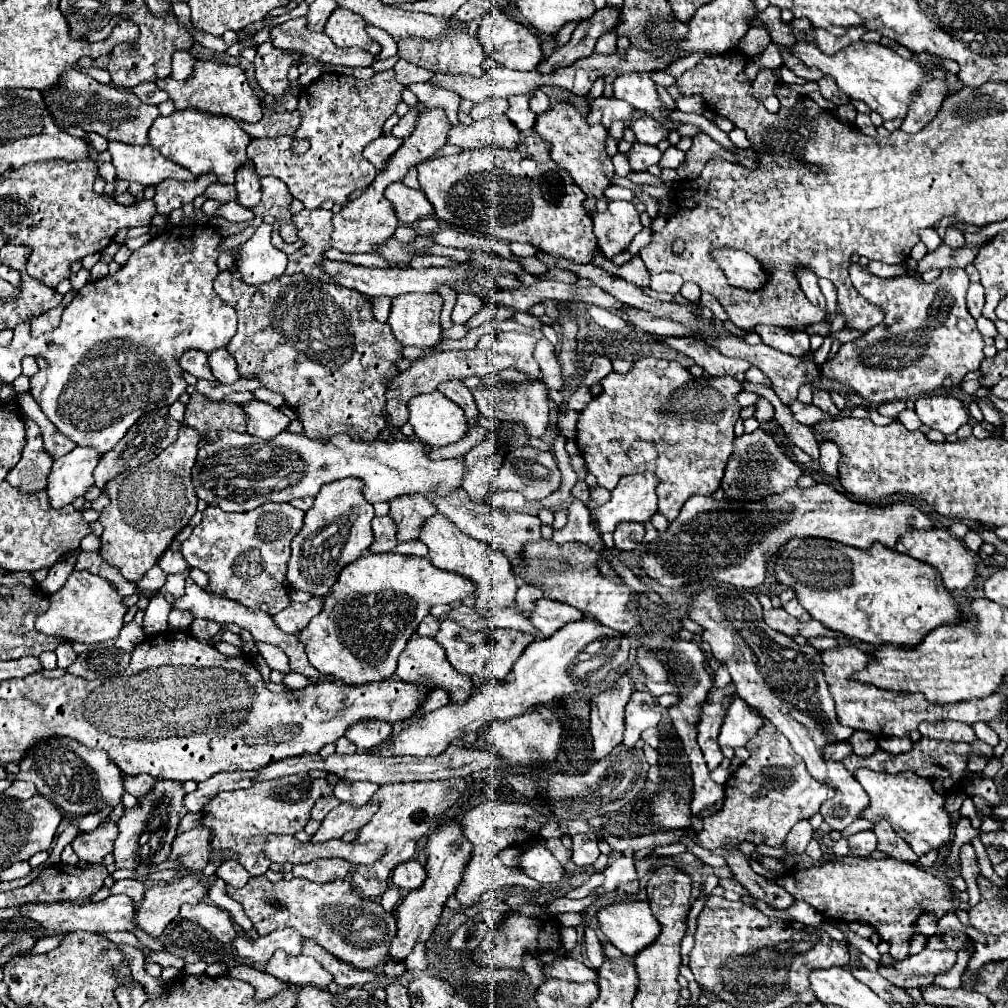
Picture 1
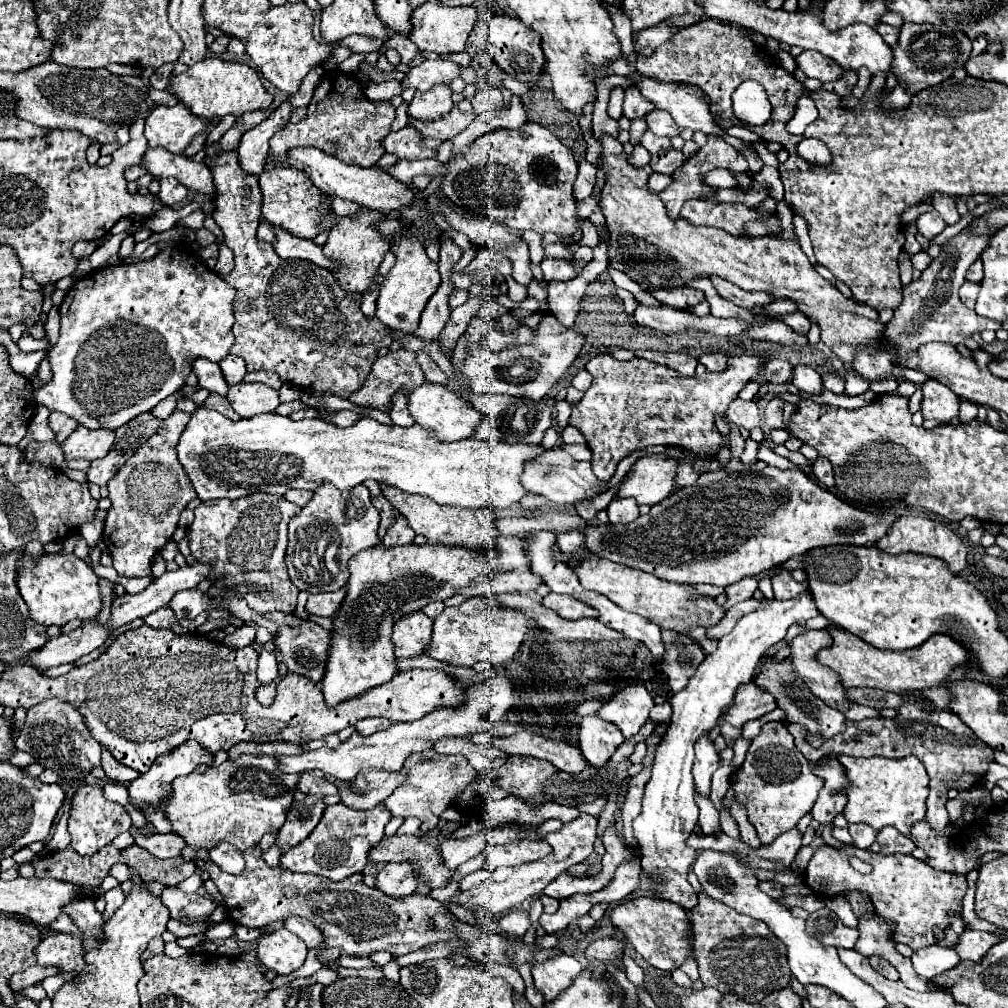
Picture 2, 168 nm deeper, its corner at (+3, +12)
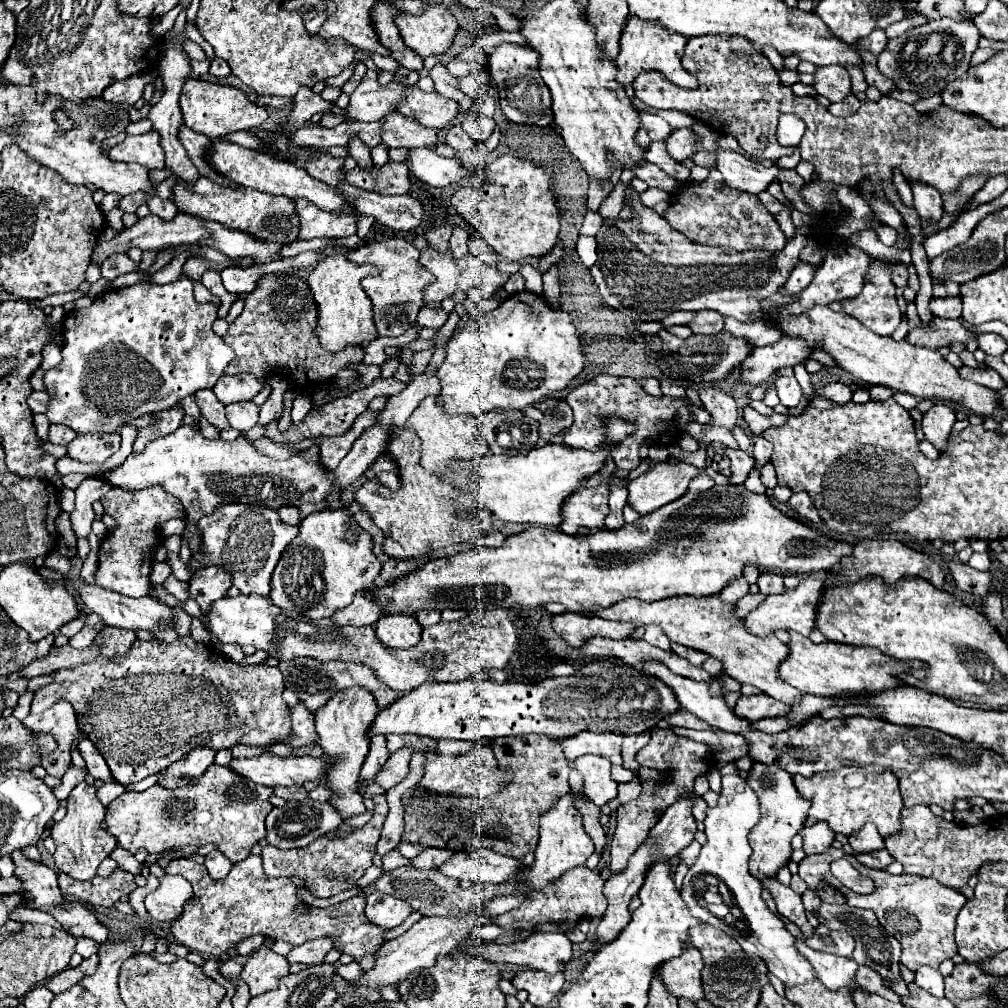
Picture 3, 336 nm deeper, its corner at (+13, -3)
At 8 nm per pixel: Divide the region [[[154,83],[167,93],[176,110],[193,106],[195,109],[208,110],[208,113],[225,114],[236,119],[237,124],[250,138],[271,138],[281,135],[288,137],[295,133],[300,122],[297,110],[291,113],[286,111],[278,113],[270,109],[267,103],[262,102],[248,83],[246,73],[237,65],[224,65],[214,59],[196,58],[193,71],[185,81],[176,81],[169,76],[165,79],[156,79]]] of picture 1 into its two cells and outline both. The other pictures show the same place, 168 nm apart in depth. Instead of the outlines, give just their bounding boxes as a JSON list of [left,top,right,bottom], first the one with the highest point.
[[154,58,263,123],[237,102,300,138]]

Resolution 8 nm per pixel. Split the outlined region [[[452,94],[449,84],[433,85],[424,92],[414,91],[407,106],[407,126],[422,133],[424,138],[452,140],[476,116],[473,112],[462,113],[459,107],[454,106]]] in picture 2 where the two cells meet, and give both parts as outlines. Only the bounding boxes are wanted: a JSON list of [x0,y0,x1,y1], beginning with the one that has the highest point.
[[407,84,453,121],[407,106,475,141]]

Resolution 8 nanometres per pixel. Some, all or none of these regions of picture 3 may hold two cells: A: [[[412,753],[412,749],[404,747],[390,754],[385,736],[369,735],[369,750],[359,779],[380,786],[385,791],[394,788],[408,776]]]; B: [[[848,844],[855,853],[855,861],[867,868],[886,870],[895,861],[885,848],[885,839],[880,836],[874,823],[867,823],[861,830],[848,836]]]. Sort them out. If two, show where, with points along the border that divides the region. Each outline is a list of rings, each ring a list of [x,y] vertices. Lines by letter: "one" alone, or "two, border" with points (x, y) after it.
A: two, border (390, 754), (380, 768), (371, 782)
B: two, border (884, 848), (869, 851), (855, 853)

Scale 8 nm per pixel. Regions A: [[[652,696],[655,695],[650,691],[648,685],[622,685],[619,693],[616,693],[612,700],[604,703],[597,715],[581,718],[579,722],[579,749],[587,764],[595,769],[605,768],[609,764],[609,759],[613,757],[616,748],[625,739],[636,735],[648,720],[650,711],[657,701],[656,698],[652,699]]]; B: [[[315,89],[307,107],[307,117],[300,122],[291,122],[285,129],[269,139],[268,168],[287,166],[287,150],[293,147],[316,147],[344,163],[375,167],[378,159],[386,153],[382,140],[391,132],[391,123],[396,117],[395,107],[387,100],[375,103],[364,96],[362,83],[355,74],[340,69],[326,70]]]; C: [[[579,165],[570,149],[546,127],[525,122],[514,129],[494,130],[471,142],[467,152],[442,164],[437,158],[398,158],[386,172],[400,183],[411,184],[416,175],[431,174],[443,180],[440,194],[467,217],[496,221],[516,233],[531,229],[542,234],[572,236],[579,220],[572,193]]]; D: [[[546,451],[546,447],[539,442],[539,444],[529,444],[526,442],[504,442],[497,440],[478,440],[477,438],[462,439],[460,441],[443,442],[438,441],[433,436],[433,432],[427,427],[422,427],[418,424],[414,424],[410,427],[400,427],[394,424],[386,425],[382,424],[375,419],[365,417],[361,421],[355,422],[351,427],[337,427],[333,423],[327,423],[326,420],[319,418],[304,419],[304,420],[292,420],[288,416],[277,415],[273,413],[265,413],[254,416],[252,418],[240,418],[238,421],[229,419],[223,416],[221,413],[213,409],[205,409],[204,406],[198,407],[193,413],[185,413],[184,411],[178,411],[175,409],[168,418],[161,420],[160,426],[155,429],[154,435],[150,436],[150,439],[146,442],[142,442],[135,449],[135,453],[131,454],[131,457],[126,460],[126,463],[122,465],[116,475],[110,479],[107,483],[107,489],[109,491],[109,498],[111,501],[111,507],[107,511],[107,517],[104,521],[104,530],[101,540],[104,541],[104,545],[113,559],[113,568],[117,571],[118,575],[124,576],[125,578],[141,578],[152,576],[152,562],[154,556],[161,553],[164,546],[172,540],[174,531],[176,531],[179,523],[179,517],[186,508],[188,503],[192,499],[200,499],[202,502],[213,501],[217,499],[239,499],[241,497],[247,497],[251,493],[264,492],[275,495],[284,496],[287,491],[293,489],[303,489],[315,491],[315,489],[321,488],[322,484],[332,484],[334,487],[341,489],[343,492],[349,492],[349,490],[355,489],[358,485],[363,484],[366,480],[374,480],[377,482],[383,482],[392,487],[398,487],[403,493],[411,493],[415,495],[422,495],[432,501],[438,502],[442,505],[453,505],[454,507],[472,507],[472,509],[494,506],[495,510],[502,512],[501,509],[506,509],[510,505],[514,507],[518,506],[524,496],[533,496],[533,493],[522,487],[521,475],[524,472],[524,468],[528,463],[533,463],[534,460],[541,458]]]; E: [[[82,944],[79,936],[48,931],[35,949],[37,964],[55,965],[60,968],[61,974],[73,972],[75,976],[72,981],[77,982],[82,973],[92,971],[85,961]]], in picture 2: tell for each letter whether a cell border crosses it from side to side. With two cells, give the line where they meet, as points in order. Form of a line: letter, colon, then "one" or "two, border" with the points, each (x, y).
A: two, border (597, 713), (601, 718), (610, 722), (625, 738)
B: one
C: one
D: two, border (191, 414), (179, 435), (175, 451), (177, 460), (189, 478), (197, 496)
E: one

